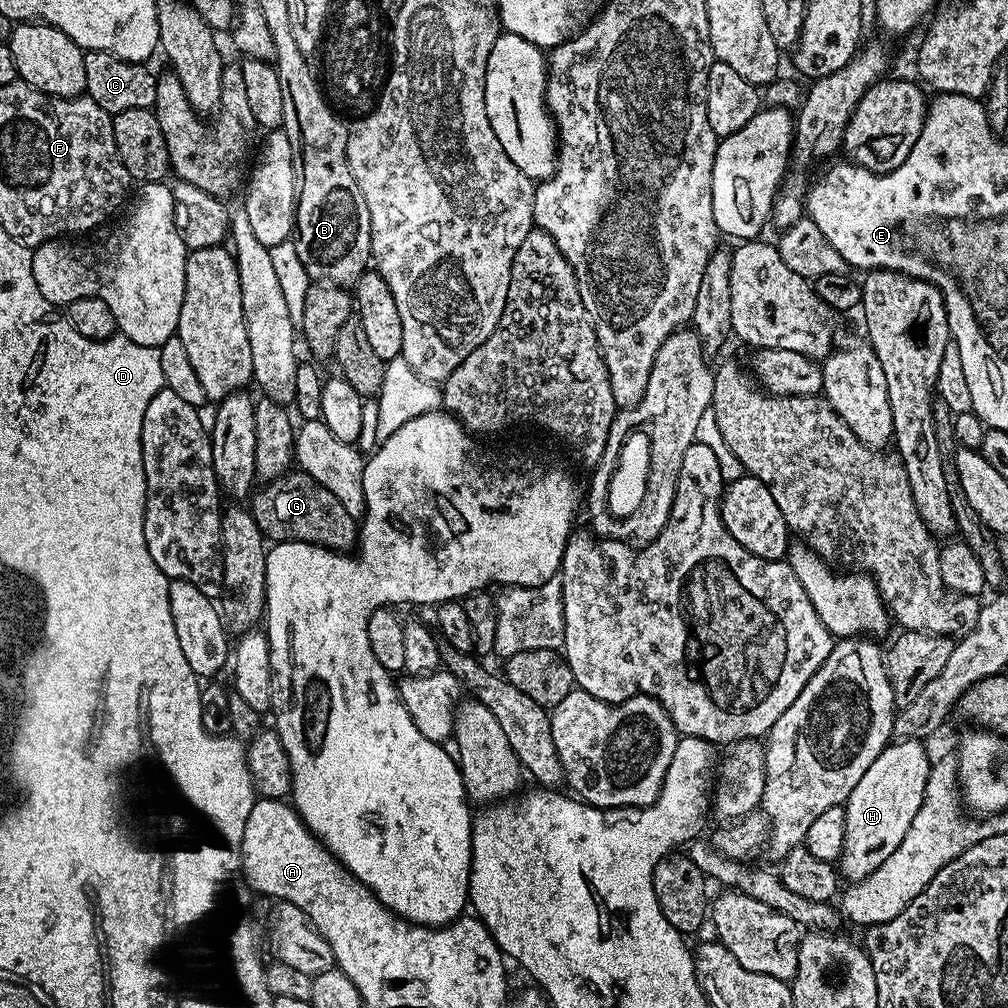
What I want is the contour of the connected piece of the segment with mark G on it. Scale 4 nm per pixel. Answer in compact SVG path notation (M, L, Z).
M289 470L278 479L267 481L263 487L251 497L250 511L269 541L306 542L333 550L348 550L351 544L353 547L358 536L357 517L326 486L314 482L314 478L302 471Z

